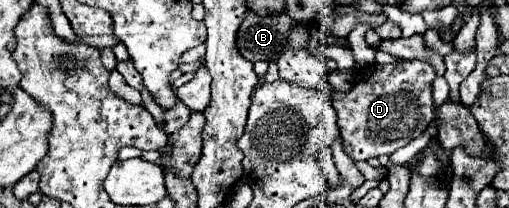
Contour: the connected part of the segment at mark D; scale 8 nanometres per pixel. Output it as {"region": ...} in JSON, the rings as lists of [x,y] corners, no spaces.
{"region":[[[398,61],[396,67],[388,73],[388,77],[382,77],[376,81],[376,75],[372,69],[364,71],[364,81],[358,81],[352,85],[348,91],[332,91],[332,107],[336,109],[338,115],[338,127],[342,135],[342,145],[344,151],[348,153],[350,159],[354,161],[366,161],[370,157],[378,157],[384,153],[384,143],[398,143],[408,145],[414,137],[420,137],[424,129],[434,121],[436,109],[432,101],[432,81],[436,79],[436,71],[430,63],[426,61]]]}

